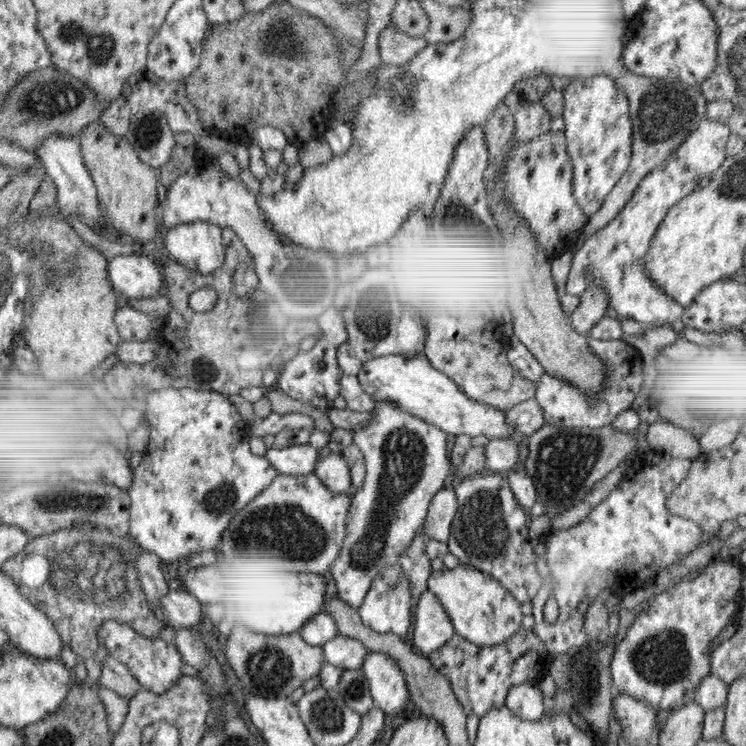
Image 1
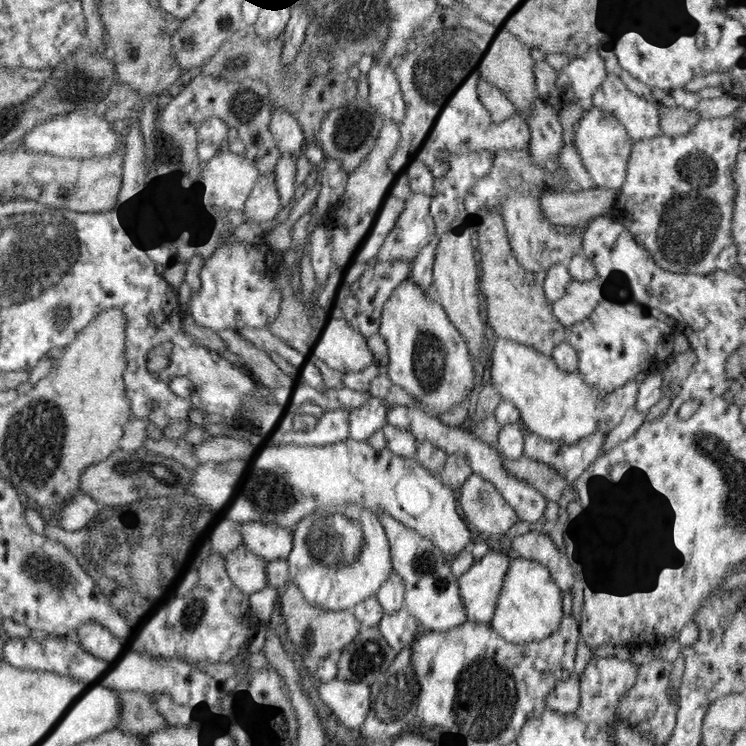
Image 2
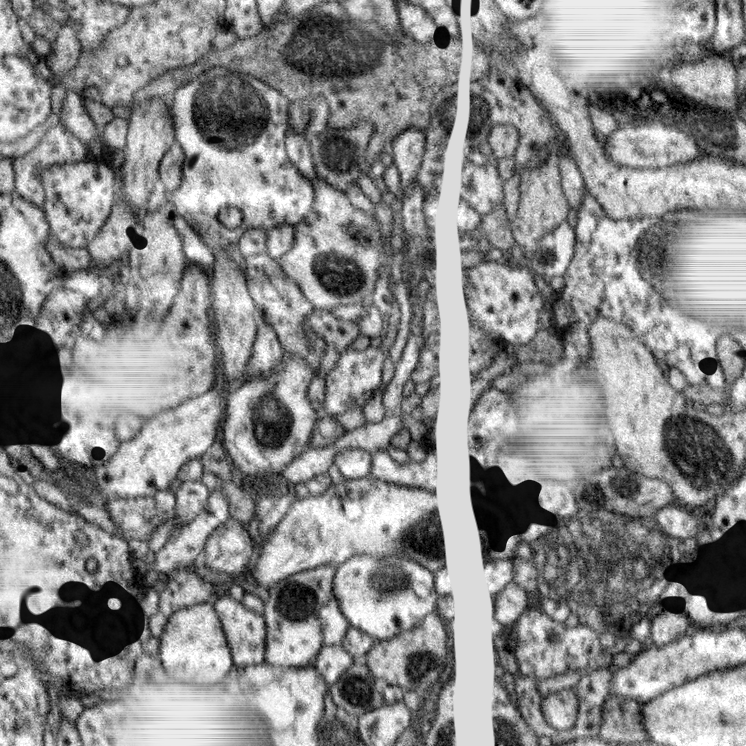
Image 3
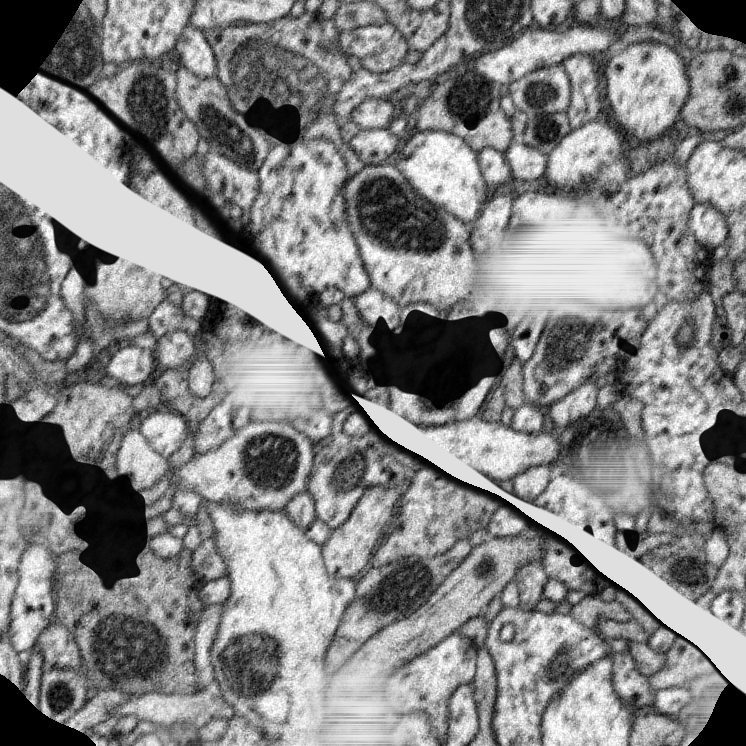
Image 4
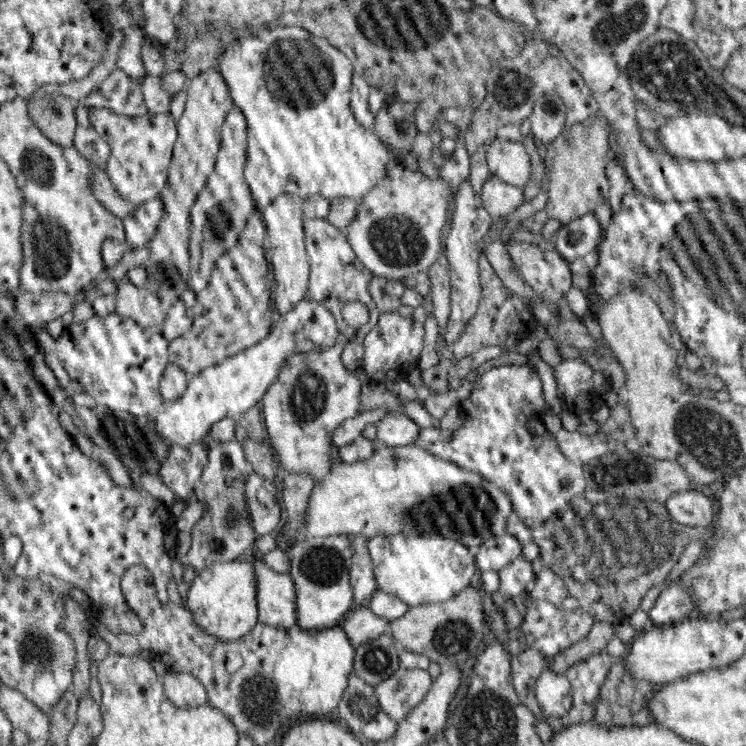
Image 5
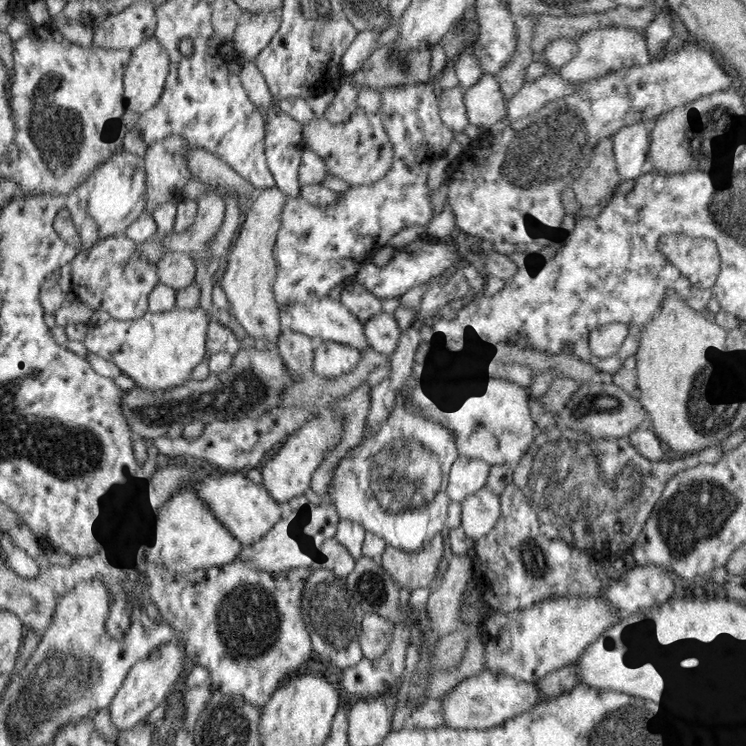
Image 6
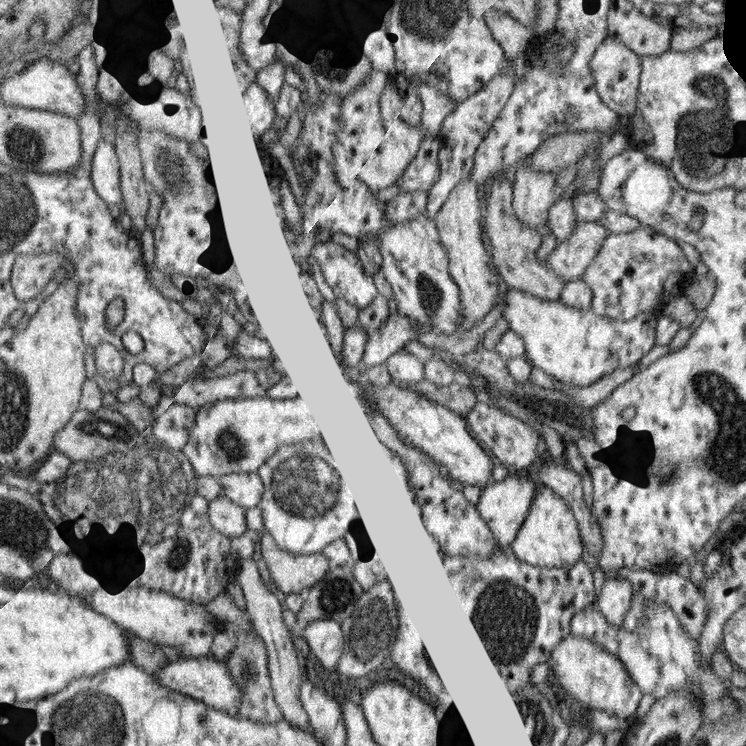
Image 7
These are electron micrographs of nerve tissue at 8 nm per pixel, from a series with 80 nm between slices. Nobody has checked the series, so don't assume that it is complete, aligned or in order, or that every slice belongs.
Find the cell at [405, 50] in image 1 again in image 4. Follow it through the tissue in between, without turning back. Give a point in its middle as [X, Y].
[202, 708]

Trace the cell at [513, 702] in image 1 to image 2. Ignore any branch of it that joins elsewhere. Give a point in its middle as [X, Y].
[565, 699]

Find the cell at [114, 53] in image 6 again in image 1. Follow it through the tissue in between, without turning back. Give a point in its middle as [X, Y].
[615, 255]

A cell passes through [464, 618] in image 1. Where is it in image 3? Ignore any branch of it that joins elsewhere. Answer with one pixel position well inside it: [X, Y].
[193, 648]

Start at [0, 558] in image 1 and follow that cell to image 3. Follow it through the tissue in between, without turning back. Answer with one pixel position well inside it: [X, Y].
[678, 523]

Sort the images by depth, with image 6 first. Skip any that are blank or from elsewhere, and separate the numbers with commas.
6, 7, 2, 3, 5, 4, 1

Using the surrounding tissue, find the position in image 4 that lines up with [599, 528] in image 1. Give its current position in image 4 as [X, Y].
[664, 411]

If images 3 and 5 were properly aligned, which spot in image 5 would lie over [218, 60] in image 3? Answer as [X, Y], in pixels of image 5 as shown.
[290, 20]

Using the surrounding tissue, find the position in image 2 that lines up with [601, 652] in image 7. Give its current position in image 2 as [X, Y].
[579, 734]

